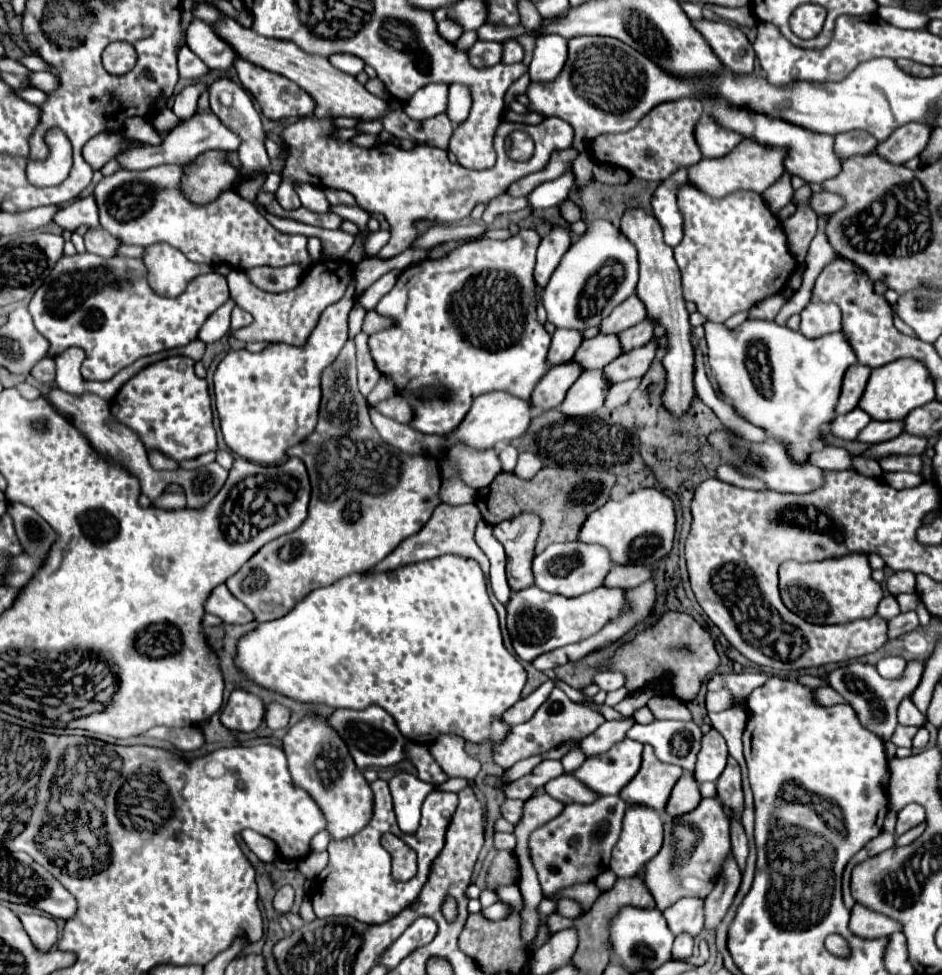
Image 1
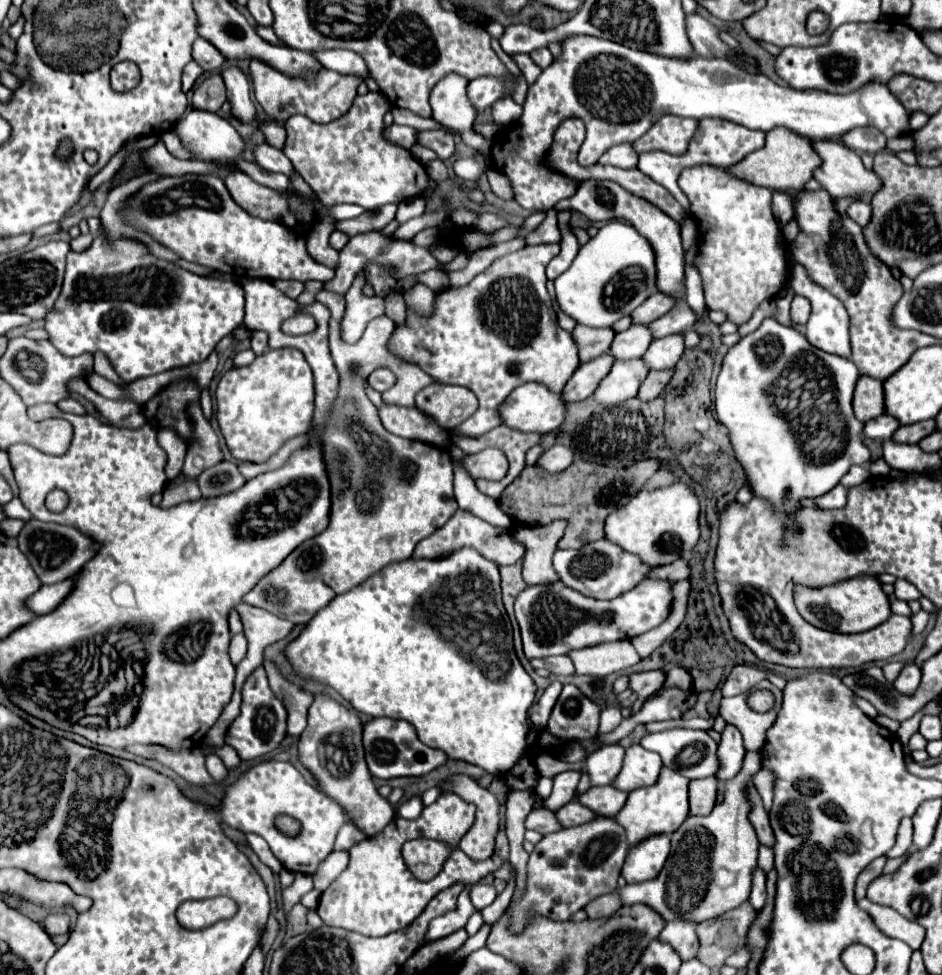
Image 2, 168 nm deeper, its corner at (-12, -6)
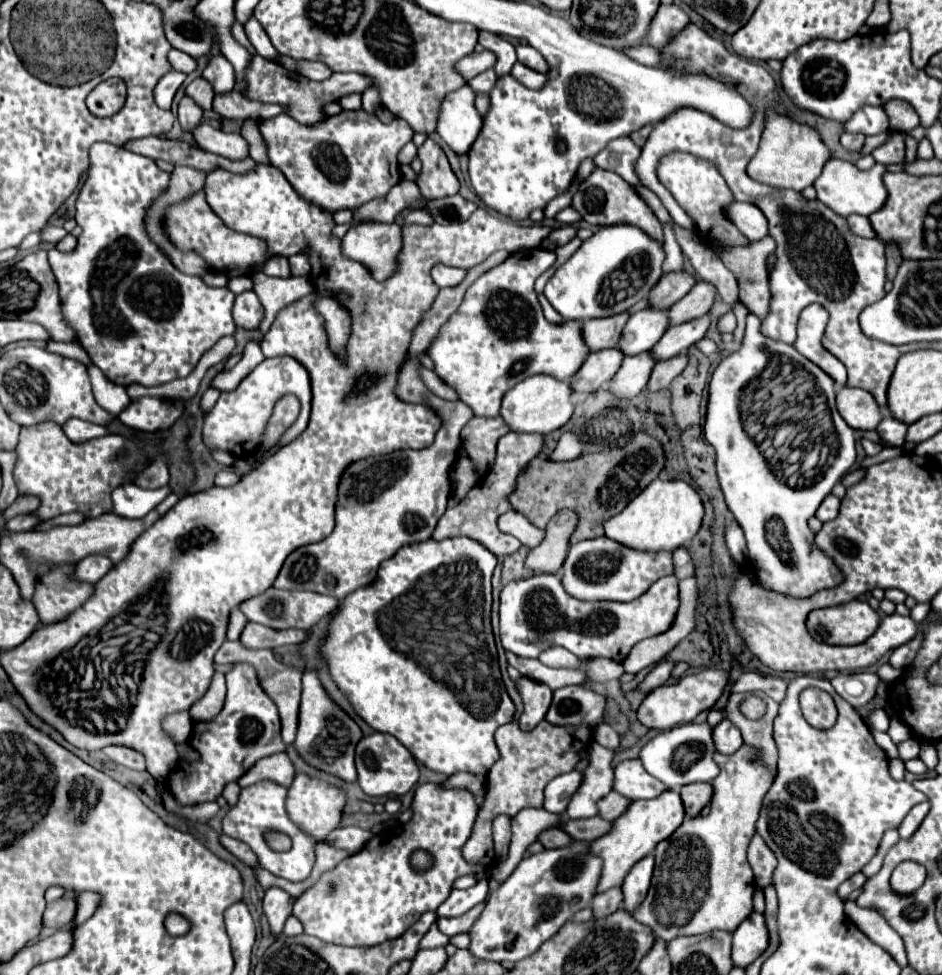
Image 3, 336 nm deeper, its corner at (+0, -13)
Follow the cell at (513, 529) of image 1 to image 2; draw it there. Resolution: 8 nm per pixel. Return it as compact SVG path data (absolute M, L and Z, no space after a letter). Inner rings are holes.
M564 520L550 522L546 526L520 526L512 530L512 538L518 544L524 544L524 564L522 564L522 578L526 586L530 584L552 584L558 580L552 568L552 554L556 552L556 544L562 538L566 528Z

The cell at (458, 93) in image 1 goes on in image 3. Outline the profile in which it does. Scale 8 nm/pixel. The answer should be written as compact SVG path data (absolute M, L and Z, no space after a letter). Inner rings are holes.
M486 69L484 73L480 73L478 77L474 77L472 81L468 81L468 85L474 89L474 93L490 93L490 89L496 83L496 73L494 69Z

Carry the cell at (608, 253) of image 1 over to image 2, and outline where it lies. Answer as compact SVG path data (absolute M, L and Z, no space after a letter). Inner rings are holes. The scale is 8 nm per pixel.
M612 220L580 248L572 266L560 274L554 284L562 312L568 314L576 324L610 328L616 320L628 316L656 292L654 250L630 224Z

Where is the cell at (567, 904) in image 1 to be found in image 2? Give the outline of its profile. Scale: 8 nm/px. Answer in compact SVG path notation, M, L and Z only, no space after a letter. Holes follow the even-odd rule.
M606 894L602 898L596 898L592 904L584 906L584 912L588 914L588 918L608 918L614 912L620 910L620 898L616 894Z

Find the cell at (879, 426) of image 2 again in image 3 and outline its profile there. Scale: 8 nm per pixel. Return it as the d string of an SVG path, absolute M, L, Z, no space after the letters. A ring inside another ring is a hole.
M884 417L884 419L880 421L880 425L876 427L876 431L878 431L878 435L880 435L882 439L886 439L890 445L902 447L904 441L906 441L908 425L902 423L902 421L898 421L898 419L894 419L894 417Z

